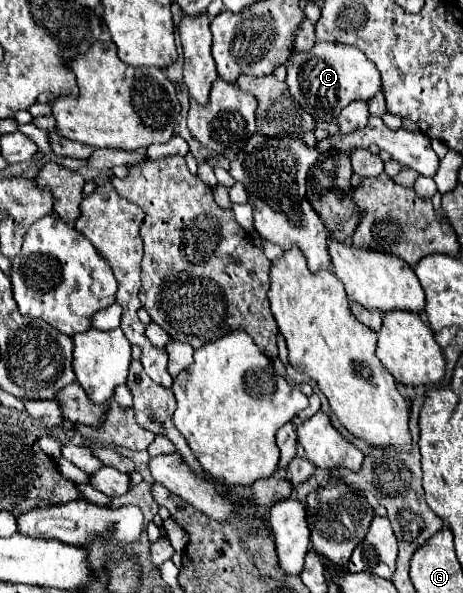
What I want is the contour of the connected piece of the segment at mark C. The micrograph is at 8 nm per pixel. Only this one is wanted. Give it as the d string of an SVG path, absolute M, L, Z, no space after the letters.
M318 41L312 49L294 53L290 57L286 73L290 95L302 105L306 113L310 113L314 119L324 121L332 121L340 113L340 109L344 109L352 101L372 99L382 85L376 65L358 47L346 43Z

